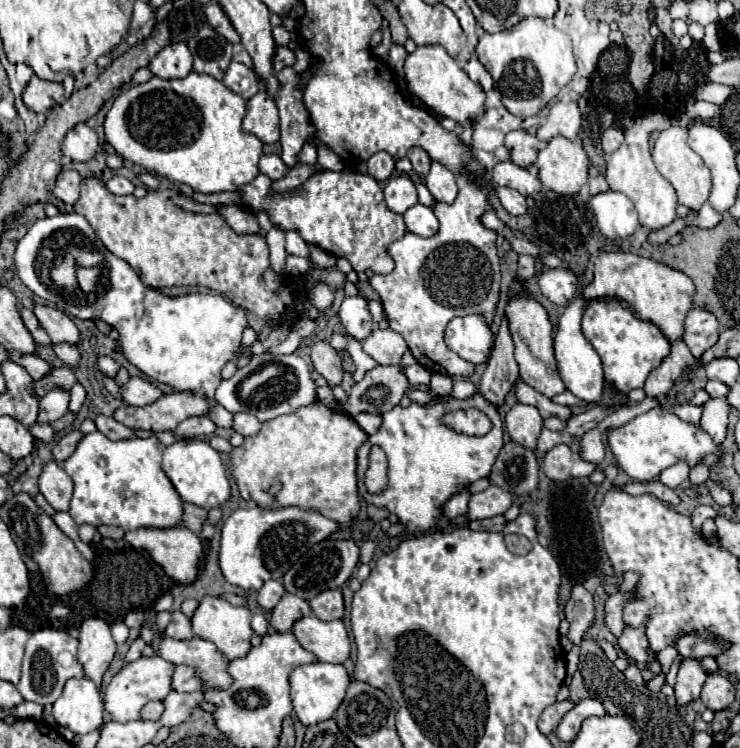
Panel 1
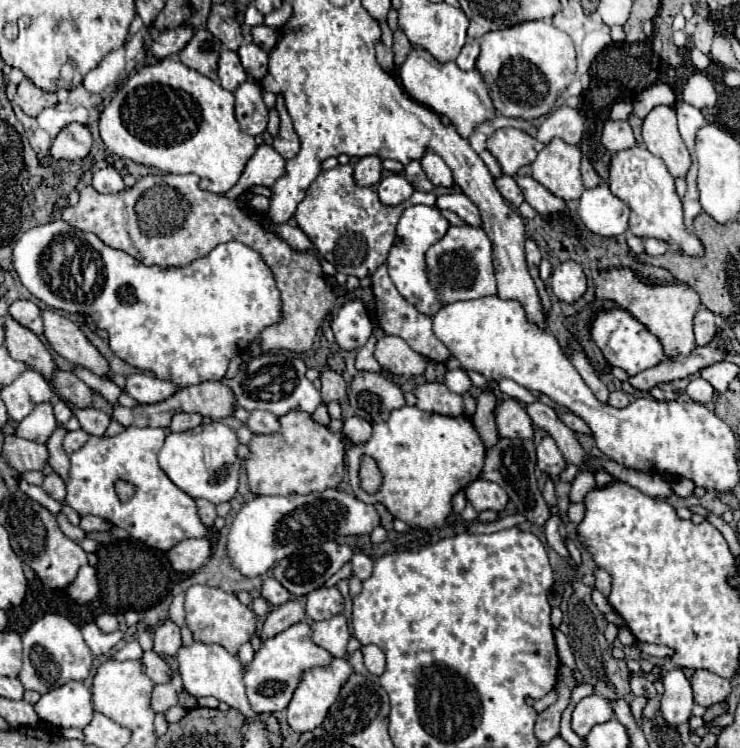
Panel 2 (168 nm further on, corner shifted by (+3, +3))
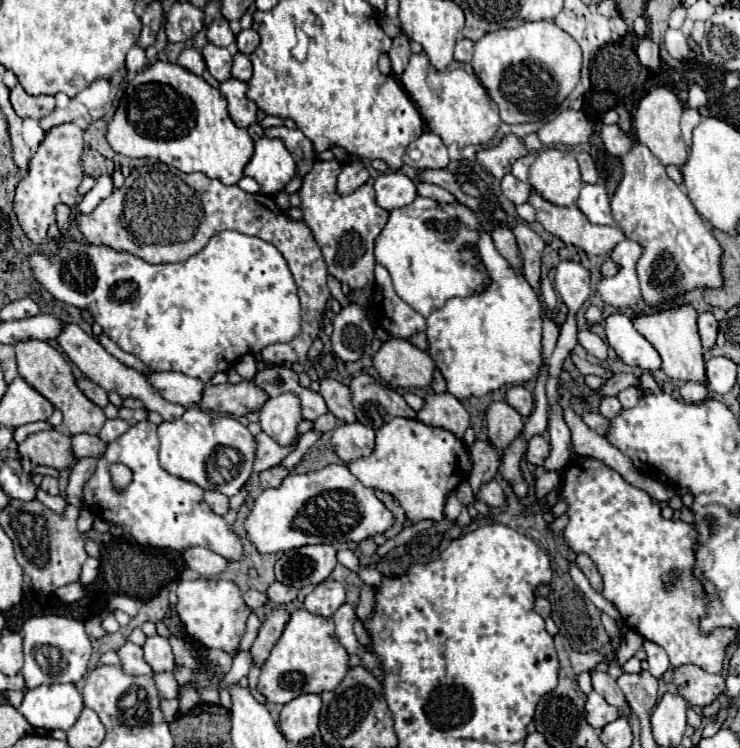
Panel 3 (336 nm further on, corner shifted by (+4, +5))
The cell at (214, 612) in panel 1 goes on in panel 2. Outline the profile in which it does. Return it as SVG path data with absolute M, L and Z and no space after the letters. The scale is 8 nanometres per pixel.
M191 585L185 593L185 611L187 611L187 627L193 631L195 641L205 645L223 645L229 653L237 653L243 643L251 639L255 633L255 613L243 605L233 593L225 593L223 589L209 585Z

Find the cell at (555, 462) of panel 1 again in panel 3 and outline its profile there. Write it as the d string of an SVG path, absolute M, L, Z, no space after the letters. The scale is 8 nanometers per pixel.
M536 435L536 437L532 437L528 441L528 453L526 453L526 461L528 463L540 467L546 461L548 455L550 455L550 441L548 439Z

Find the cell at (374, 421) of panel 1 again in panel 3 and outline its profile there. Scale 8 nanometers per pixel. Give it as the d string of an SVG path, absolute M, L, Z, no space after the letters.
M342 423L332 437L334 451L344 463L370 455L374 451L374 429L362 423Z

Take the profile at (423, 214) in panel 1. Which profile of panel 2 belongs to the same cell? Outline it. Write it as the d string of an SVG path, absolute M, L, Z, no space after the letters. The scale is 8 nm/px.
M411 205L403 211L403 215L397 223L397 231L395 231L397 241L393 243L393 247L389 251L389 257L387 257L389 277L393 279L397 291L401 293L401 297L405 301L409 301L419 313L423 313L427 317L433 317L441 309L441 301L439 301L437 289L433 289L431 283L429 283L425 253L433 243L437 243L447 233L449 227L451 227L451 223L439 213L437 207Z

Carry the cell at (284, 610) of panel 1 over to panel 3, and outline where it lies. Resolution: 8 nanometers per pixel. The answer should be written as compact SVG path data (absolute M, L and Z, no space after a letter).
M274 609L270 615L266 615L250 651L250 655L256 659L258 665L264 663L264 659L268 657L268 651L272 651L272 647L280 639L288 619L290 619L290 613L286 609Z

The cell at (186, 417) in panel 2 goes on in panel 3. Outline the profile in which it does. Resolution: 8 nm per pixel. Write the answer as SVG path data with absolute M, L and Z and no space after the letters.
M64 323L60 335L56 337L58 345L62 347L62 351L70 357L70 361L90 379L94 381L96 385L100 385L104 391L112 391L116 389L120 393L120 397L138 397L140 401L144 401L146 409L148 411L156 411L164 417L164 421L176 421L184 415L186 407L182 405L174 405L174 403L168 403L166 399L162 399L160 395L156 395L156 391L152 391L152 387L148 387L148 381L146 381L146 375L138 373L136 369L130 369L126 365L122 365L116 357L112 357L110 353L106 353L106 349L94 339L90 337L88 333L84 333L78 325L74 323Z

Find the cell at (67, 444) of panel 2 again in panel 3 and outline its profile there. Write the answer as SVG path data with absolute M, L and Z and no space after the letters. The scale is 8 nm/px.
M88 433L72 435L72 451L74 451L76 459L102 457L104 455L104 447L106 447L106 443L96 435L88 435Z

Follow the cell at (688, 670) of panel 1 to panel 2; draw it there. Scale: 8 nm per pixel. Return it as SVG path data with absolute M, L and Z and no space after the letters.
M673 669L663 677L663 695L661 695L661 715L667 725L679 727L689 721L693 707L691 683L681 669Z

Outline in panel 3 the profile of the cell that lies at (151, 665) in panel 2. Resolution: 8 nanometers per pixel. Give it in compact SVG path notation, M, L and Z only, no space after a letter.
M126 641L120 649L118 649L120 661L122 661L122 669L128 675L152 675L152 667L144 661L144 649L132 641Z

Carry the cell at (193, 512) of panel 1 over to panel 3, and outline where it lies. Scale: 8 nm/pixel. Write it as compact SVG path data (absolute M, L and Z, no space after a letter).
M206 491L204 493L204 501L208 503L208 507L216 513L216 515L224 515L228 511L228 497L220 495L216 491Z

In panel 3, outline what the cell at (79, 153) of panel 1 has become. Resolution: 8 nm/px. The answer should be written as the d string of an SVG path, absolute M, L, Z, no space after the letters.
M62 123L58 127L52 127L32 157L28 177L24 177L16 187L14 211L22 229L34 243L42 243L42 239L46 239L48 225L56 221L54 217L56 203L66 203L70 207L78 203L80 199L78 185L84 179L76 177L76 173L80 171L82 149L84 149L84 131L78 125Z

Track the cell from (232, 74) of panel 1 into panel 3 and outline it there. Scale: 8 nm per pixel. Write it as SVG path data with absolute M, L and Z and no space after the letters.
M206 45L202 49L202 55L204 55L204 61L206 61L206 67L210 71L210 75L216 79L216 81L226 81L232 77L232 55L226 47L216 47L216 45Z

